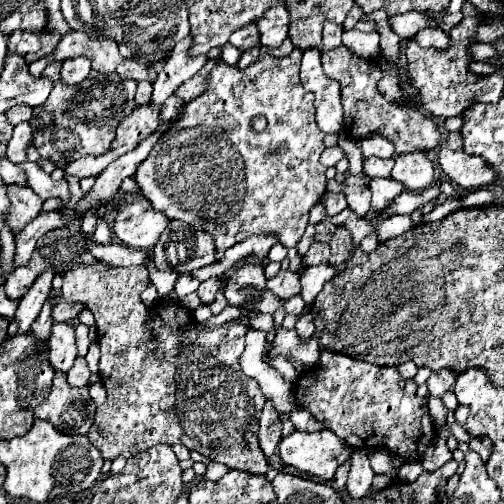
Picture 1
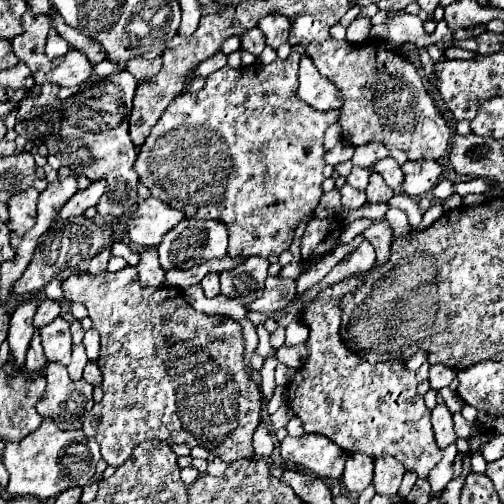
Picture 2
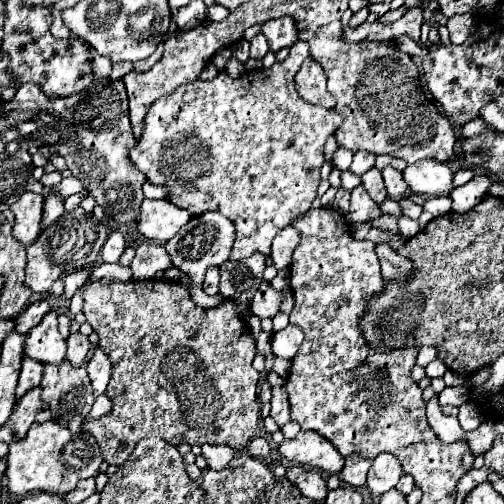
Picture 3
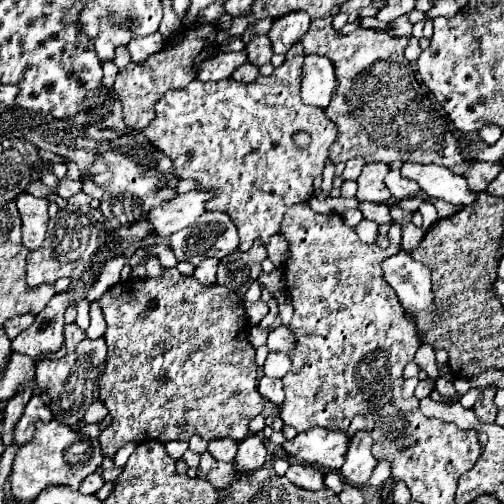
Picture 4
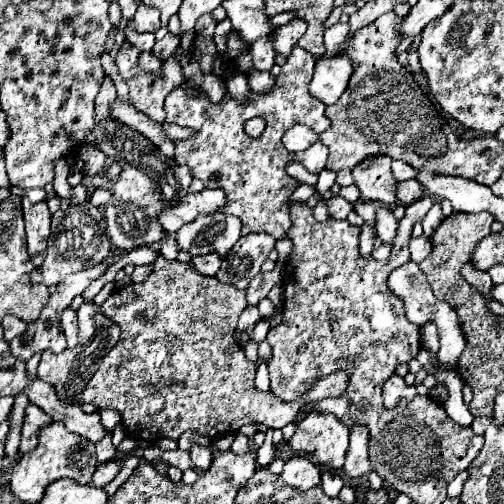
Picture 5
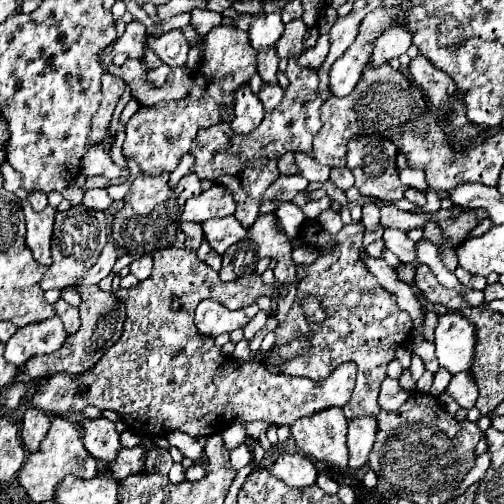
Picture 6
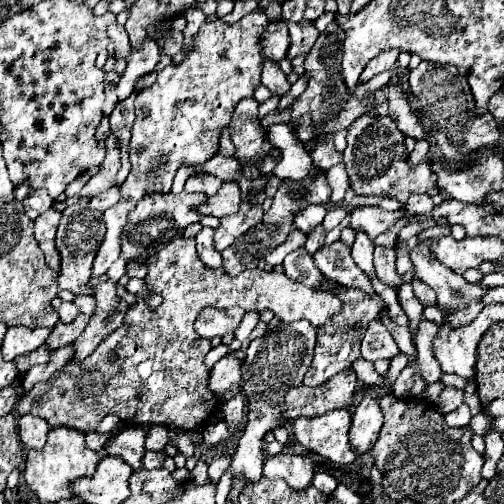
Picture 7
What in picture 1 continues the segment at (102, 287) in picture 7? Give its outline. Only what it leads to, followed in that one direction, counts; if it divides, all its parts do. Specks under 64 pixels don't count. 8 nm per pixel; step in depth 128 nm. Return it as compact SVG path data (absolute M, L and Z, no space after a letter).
M56 372L50 396L48 396L48 400L44 404L40 404L36 408L34 416L40 418L40 420L48 420L62 434L88 434L88 430L90 430L90 426L94 422L94 410L96 410L96 404L90 400L88 390L86 388L84 390L82 388L72 388L66 382L66 374Z

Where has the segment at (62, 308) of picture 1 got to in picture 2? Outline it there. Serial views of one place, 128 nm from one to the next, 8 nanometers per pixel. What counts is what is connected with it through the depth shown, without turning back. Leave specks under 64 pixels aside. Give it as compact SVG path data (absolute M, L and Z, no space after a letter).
M44 300L44 302L40 302L40 306L38 306L36 318L34 318L34 326L36 326L36 328L46 326L46 324L52 322L56 316L62 316L62 306L60 306L60 302L56 302L56 300Z

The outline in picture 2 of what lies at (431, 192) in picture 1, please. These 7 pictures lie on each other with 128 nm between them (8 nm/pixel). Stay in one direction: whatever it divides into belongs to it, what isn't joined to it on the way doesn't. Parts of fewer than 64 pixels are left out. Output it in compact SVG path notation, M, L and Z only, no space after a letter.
M442 178L440 180L440 184L436 184L436 188L432 190L432 196L434 198L438 198L438 200L446 200L446 198L450 198L454 192L452 192L452 182L448 182L446 178Z

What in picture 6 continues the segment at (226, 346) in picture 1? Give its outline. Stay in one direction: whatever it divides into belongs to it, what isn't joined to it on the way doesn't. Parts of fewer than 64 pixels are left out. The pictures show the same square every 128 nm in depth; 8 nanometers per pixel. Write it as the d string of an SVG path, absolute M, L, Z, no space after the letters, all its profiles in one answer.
M164 248L164 250L154 252L152 257L154 265L152 268L152 276L150 276L148 280L140 282L138 288L128 288L128 290L118 290L118 292L116 292L116 298L126 306L124 336L118 340L118 344L114 344L114 346L96 362L94 368L90 368L88 372L84 372L84 376L52 376L52 380L48 380L48 384L40 384L38 392L36 392L34 398L32 398L32 406L34 406L34 408L42 408L42 412L46 412L46 414L60 416L60 414L64 414L64 412L82 412L86 406L92 404L92 406L96 406L96 408L100 408L100 410L104 410L104 408L114 410L118 416L122 416L122 422L128 426L128 430L136 432L136 434L142 436L142 438L160 438L160 436L166 436L166 434L170 434L170 432L174 432L174 430L182 430L182 432L186 432L186 434L190 434L190 436L194 436L194 438L200 438L200 436L210 436L210 434L220 434L220 432L224 432L224 430L228 428L228 424L230 424L232 420L236 420L236 418L242 418L244 422L266 420L266 422L272 424L272 426L284 426L284 424L292 426L292 424L294 424L298 418L302 418L302 416L310 416L310 414L314 414L314 412L320 412L320 410L332 408L332 406L344 406L344 404L350 400L350 394L352 394L352 388L354 388L354 380L356 380L356 364L352 364L352 362L340 364L328 378L318 380L318 382L314 382L314 380L310 380L310 378L288 378L288 376L284 376L284 374L274 374L274 372L270 372L270 370L268 370L266 366L262 366L262 364L238 364L238 362L234 362L232 356L222 354L222 350L214 346L214 338L208 338L208 336L204 336L204 334L198 332L198 328L196 328L196 324L194 324L194 310L196 310L196 306L198 306L202 300L212 298L212 300L220 302L222 306L226 306L228 310L240 310L240 308L246 308L246 306L254 304L258 296L270 294L270 290L268 290L268 286L262 282L260 274L244 276L244 278L240 278L240 280L222 284L220 278L218 278L218 272L214 272L212 268L208 268L204 262L198 260L198 256L196 256L194 252L190 252L190 250L186 250L186 248Z

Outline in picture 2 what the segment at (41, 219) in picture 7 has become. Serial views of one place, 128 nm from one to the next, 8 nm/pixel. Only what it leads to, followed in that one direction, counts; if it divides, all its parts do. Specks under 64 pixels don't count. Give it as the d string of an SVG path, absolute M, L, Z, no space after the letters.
M26 188L24 192L16 192L8 200L10 208L10 230L18 236L26 234L36 224L36 204L38 204L38 190Z

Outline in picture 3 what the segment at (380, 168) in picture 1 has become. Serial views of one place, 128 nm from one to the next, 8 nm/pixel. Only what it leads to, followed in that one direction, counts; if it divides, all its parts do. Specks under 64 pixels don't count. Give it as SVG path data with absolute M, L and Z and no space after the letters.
M386 166L382 170L382 176L384 176L384 182L386 182L386 190L388 190L388 196L392 200L400 200L402 196L408 194L408 186L404 184L404 178L402 178L402 172L392 168L392 166Z

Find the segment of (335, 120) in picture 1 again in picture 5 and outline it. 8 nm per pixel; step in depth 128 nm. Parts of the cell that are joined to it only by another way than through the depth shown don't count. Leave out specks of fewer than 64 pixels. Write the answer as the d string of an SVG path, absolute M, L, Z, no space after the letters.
M344 56L316 60L314 76L310 82L312 98L324 102L326 106L336 104L344 94L350 76L352 76L352 64Z

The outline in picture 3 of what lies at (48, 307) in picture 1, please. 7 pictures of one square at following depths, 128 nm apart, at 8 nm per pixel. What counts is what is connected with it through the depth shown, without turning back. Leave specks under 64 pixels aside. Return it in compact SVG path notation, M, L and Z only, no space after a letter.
M24 358L18 388L16 388L16 398L24 396L30 388L36 388L40 384L40 380L42 380L42 372L44 372L44 364L40 364L40 362L32 360L32 358Z

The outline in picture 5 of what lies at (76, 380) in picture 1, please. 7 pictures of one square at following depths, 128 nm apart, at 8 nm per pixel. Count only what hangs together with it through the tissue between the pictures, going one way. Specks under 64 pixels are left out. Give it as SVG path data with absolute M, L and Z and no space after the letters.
M66 308L62 312L62 328L64 328L64 336L68 340L68 348L76 346L76 336L78 336L78 322L76 322L76 312L72 308Z

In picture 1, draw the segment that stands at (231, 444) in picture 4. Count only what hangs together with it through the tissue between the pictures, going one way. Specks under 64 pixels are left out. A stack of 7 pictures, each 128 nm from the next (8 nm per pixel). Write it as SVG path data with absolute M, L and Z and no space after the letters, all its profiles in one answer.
M210 462L210 464L208 464L208 470L206 470L206 474L204 474L204 478L206 478L206 480L210 480L210 482L216 482L216 480L220 480L228 470L230 470L230 468L228 468L228 466L224 466L224 464Z

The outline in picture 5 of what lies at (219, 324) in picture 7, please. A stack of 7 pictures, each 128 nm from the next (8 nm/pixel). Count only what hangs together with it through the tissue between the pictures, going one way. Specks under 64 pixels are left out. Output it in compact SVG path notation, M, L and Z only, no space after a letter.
M248 306L248 308L242 312L242 316L240 316L240 322L238 322L238 330L242 332L242 330L246 330L248 326L254 326L254 324L256 324L260 318L262 318L262 316L260 316L258 308L256 308L256 306Z

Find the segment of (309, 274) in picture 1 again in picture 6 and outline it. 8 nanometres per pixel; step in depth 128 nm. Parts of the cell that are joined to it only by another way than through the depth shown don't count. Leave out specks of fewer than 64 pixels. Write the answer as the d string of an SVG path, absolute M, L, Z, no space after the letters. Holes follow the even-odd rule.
M400 264L400 266L396 268L396 278L398 278L400 282L406 282L408 286L416 286L414 276L416 276L416 268L414 268L412 264ZM438 316L434 344L440 366L446 368L450 374L470 370L472 352L476 346L476 330L468 320L464 320L464 316Z

